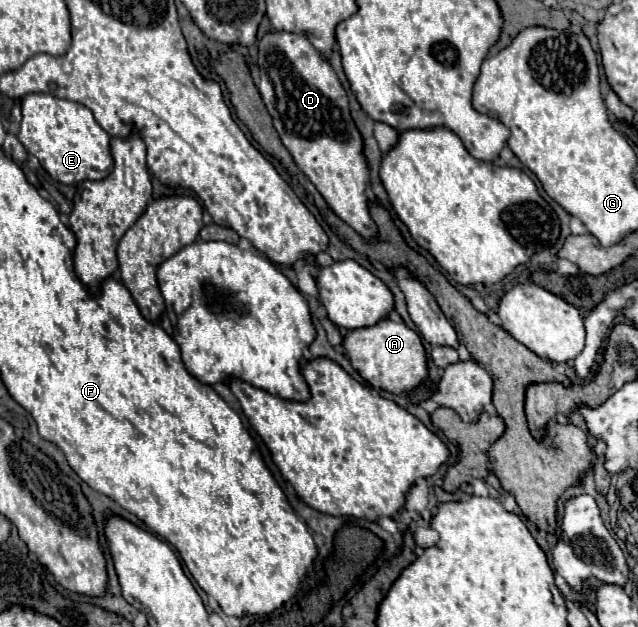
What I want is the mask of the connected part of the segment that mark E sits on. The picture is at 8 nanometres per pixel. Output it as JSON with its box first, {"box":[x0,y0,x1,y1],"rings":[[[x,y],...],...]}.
{"box":[18,94,114,184],"rings":[[[26,94],[22,98],[22,124],[18,140],[32,156],[40,160],[42,168],[62,184],[102,180],[114,168],[110,134],[102,130],[92,110],[78,102],[60,100],[50,94]]]}

